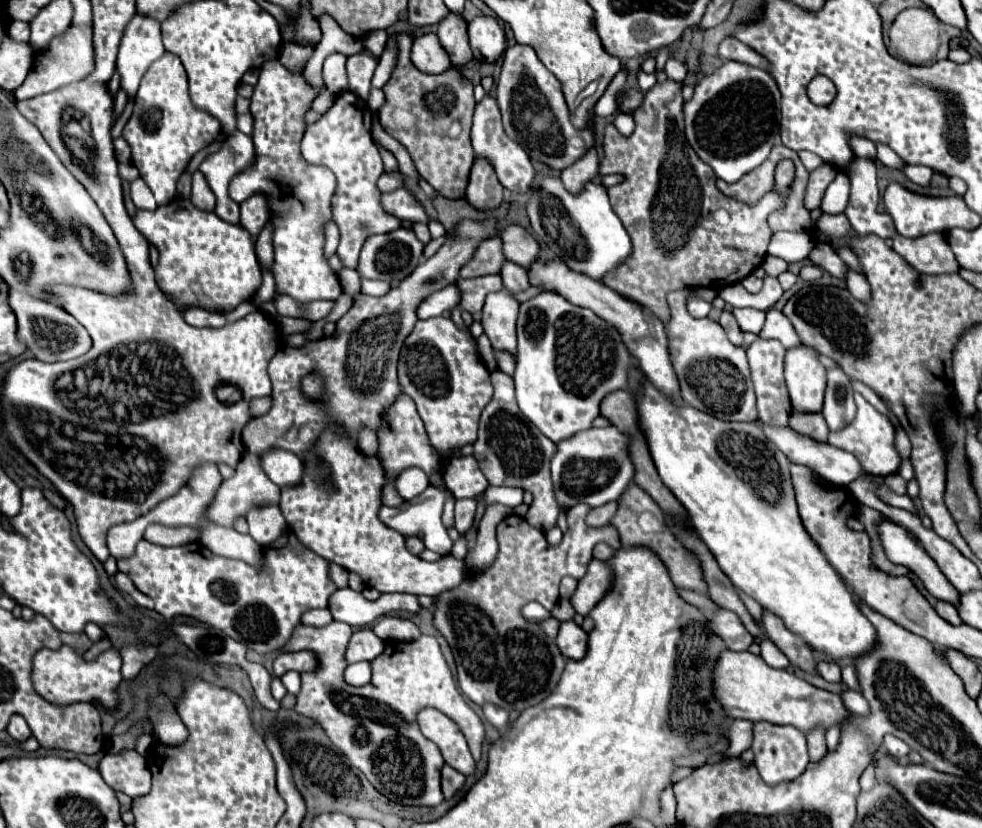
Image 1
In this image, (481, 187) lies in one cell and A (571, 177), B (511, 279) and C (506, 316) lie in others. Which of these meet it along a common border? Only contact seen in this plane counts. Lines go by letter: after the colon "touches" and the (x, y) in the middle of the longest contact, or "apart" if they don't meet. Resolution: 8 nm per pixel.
A: apart
B: apart
C: apart

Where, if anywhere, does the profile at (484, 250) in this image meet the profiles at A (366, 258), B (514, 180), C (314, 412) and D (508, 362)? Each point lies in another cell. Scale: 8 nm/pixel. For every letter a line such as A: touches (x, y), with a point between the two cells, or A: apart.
A: apart
B: apart
C: touches (473, 252)
D: apart

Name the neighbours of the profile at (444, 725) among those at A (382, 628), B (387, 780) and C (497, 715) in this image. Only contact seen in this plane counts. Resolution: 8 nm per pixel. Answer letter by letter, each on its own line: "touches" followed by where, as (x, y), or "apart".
A: apart
B: touches (425, 736)
C: apart

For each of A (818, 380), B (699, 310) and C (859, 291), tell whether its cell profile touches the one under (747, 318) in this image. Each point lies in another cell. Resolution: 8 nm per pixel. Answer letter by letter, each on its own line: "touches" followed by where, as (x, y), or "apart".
A: apart
B: apart
C: apart

